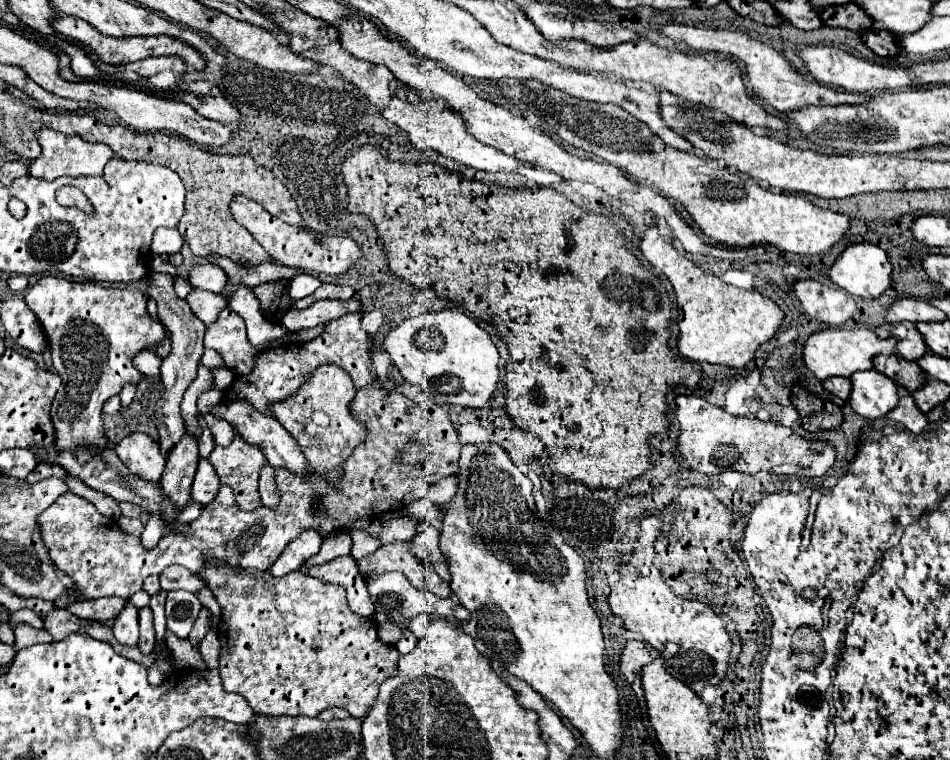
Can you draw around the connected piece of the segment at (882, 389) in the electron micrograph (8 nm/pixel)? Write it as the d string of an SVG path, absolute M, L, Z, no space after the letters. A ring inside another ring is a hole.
M861 371L857 375L853 375L851 379L853 383L853 391L851 391L851 399L849 405L855 413L859 413L861 417L867 419L879 419L885 417L889 411L893 411L899 405L899 393L897 393L897 383L893 379L889 379L887 375L879 373L879 371Z

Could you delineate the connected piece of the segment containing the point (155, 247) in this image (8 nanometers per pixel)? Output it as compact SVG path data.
M173 227L173 229L157 229L153 233L153 243L151 243L151 251L157 253L157 255L171 255L171 253L177 253L181 251L181 245L183 245L183 237L181 233Z

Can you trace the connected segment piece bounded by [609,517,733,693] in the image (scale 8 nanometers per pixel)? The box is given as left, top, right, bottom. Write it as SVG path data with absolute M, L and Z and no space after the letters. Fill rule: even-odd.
M645 517L639 529L639 549L633 555L631 563L621 565L621 579L611 585L609 607L623 619L629 631L641 633L653 649L661 651L667 671L687 683L693 691L701 693L709 685L717 685L725 679L731 653L731 637L725 629L721 615L709 609L707 603L689 601L671 591L663 581L661 571L653 565L655 541L661 537L663 521L657 517Z

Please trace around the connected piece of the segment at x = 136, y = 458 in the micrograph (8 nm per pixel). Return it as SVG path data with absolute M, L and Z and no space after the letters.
M131 433L113 449L133 475L139 475L141 479L151 483L157 483L157 479L161 479L161 471L165 469L165 457L159 449L159 443L155 443L149 435Z

